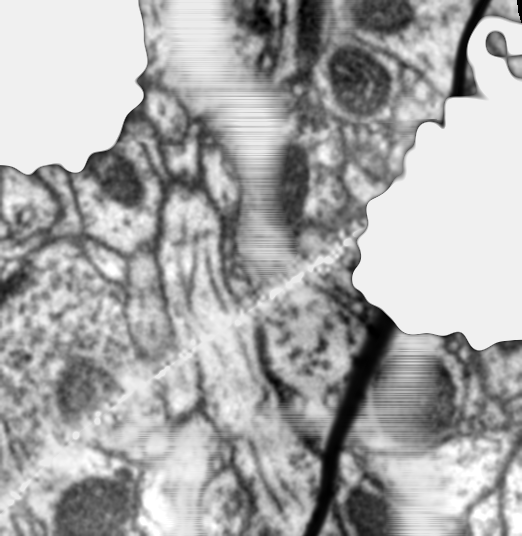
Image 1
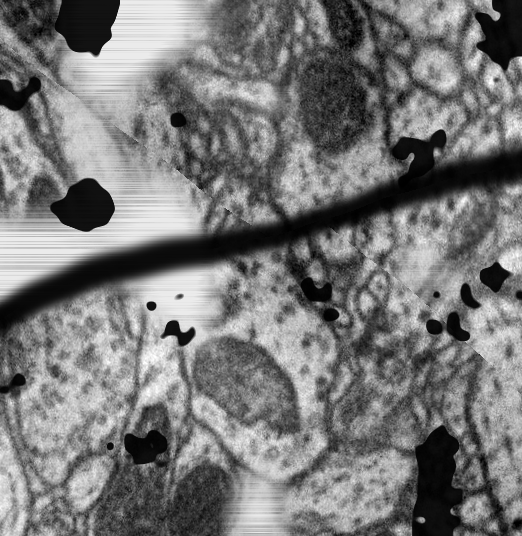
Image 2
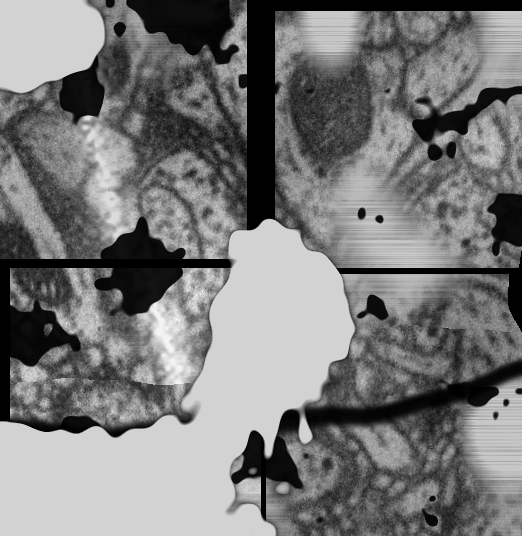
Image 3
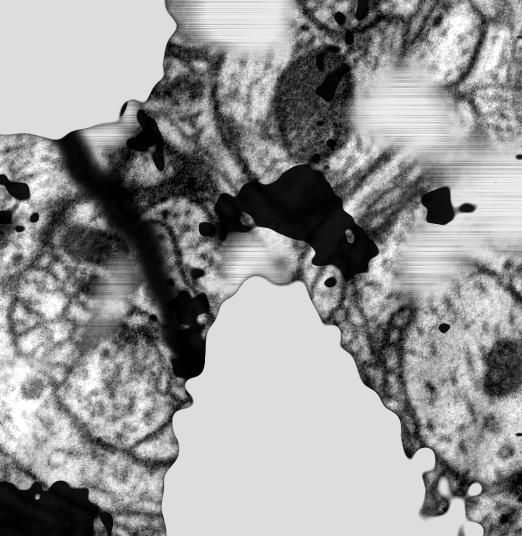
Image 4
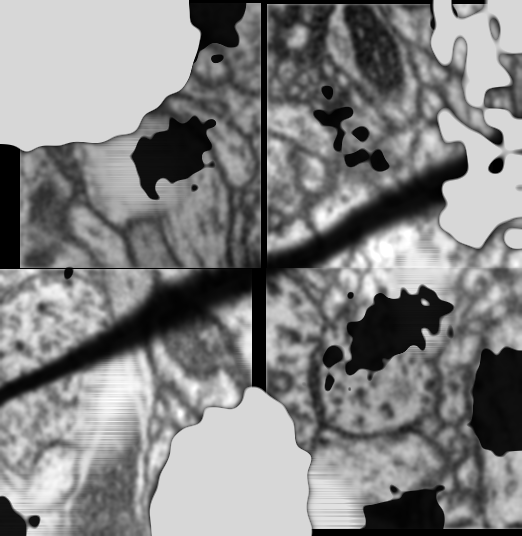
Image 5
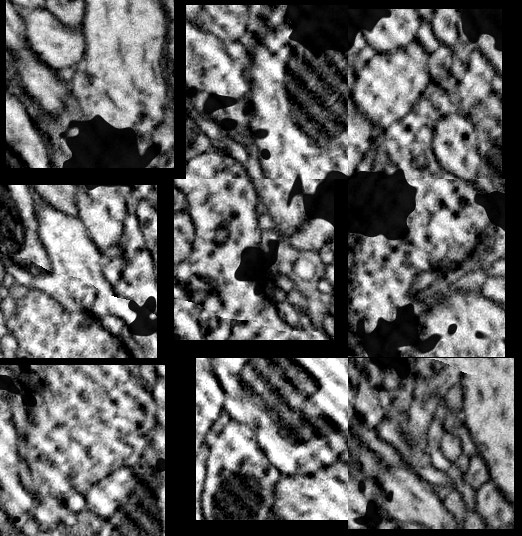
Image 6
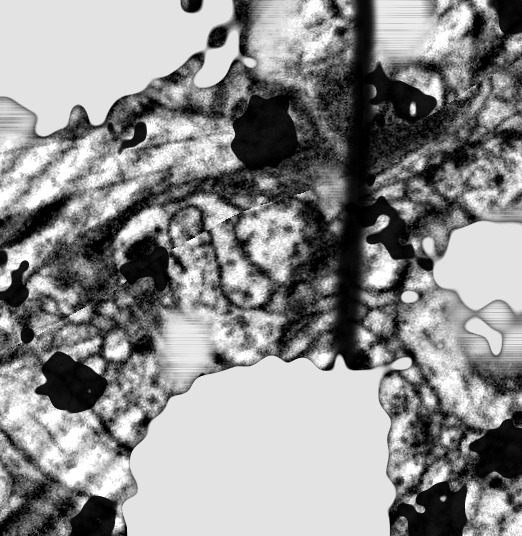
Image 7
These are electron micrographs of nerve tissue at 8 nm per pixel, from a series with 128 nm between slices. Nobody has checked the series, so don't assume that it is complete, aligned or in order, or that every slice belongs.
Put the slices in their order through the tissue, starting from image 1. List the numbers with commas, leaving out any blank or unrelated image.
1, 5, 2, 6, 3, 4, 7

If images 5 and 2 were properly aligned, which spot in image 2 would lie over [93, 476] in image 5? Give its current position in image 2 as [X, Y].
[118, 486]

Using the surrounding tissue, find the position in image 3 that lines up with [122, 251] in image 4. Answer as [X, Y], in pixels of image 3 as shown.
[89, 306]

